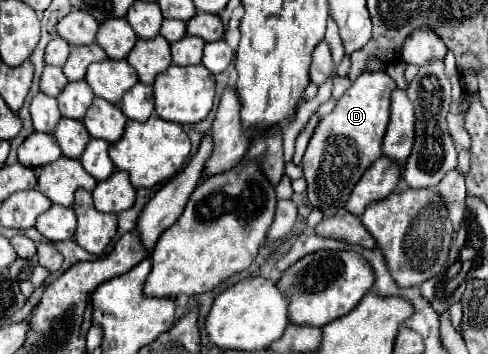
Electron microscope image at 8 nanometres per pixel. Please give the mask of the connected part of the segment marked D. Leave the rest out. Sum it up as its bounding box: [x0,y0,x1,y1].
[302,72,396,216]

